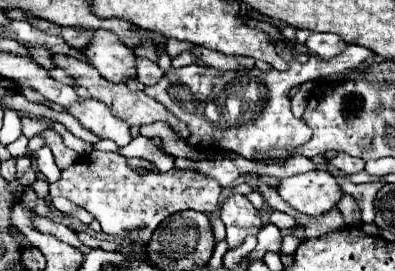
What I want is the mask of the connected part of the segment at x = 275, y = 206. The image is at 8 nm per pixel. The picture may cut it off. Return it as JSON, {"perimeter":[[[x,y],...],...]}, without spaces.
{"perimeter":[[[260,184],[260,186],[258,186],[258,190],[262,192],[262,196],[264,196],[266,204],[268,204],[272,210],[280,210],[280,212],[286,212],[286,214],[294,216],[294,208],[290,208],[288,204],[284,204],[284,202],[282,202],[282,198],[278,196],[278,192],[274,192],[274,190],[266,188],[264,184]]]}

